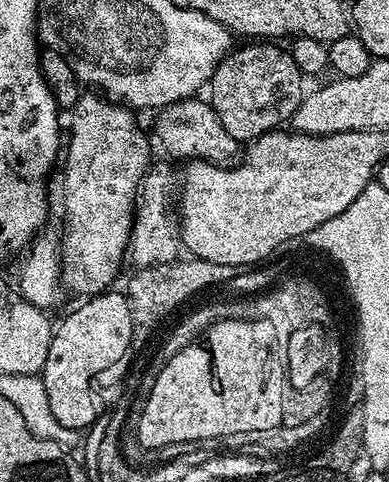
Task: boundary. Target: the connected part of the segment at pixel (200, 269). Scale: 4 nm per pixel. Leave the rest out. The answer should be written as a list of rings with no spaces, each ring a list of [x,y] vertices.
[[[179,259],[169,261],[166,265],[149,265],[146,269],[138,269],[135,277],[124,286],[124,292],[130,299],[130,310],[134,320],[134,341],[146,341],[154,333],[154,328],[169,315],[173,309],[178,309],[189,297],[205,291],[208,285],[223,285],[229,283],[236,274],[235,266],[221,265],[211,261],[197,259]]]

